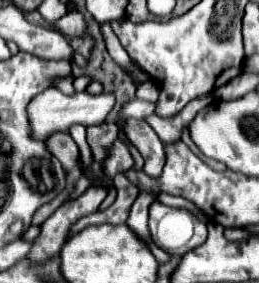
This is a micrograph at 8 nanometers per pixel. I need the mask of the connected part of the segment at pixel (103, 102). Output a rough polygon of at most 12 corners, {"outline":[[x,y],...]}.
{"outline":[[115,92],[37,94],[29,106],[33,138],[103,124]]}

